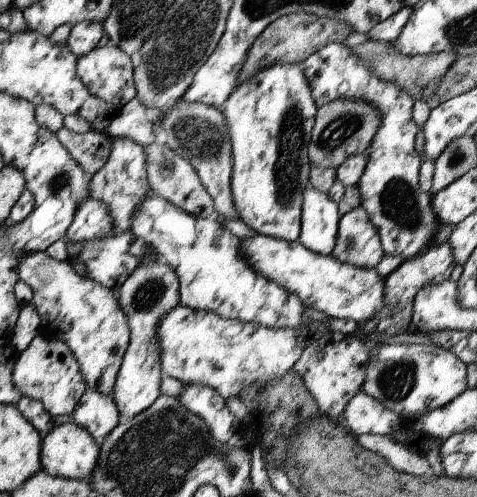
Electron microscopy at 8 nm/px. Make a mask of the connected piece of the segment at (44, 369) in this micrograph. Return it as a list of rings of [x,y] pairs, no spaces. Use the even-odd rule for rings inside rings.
[[[38,334],[28,349],[20,351],[12,370],[12,383],[24,397],[42,402],[52,416],[68,416],[76,409],[80,398],[87,392],[87,385],[78,362],[70,348],[59,338]]]

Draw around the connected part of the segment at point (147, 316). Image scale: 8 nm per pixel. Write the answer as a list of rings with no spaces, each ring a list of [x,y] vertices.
[[[154,260],[150,265],[142,263],[128,276],[122,287],[117,288],[115,295],[118,305],[130,320],[130,341],[110,396],[119,416],[132,419],[145,412],[160,396],[162,374],[155,335],[161,317],[179,304],[178,276],[162,260]]]

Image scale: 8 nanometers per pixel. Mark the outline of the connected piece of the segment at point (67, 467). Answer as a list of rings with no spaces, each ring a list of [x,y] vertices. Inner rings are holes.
[[[75,423],[54,426],[41,443],[41,468],[51,476],[66,479],[88,480],[98,460],[99,443]]]

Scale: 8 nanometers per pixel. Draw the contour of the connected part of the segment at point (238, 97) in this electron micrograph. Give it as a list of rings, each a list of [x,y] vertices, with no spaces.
[[[275,63],[258,70],[230,94],[222,107],[231,141],[231,194],[240,219],[257,234],[298,241],[301,234],[301,207],[304,190],[309,186],[311,161],[307,149],[317,107],[305,78],[302,64]]]

